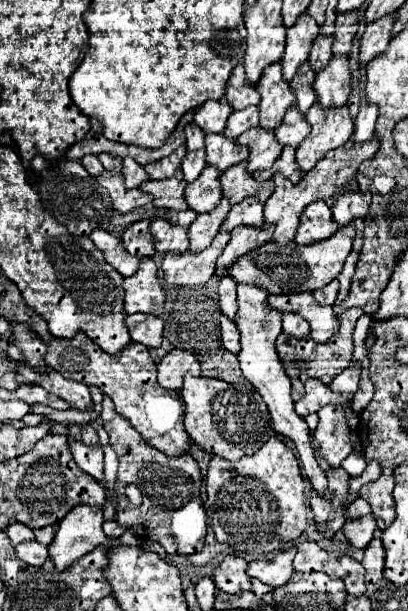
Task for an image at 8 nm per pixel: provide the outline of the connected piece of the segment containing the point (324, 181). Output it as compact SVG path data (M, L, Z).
M372 138L372 140L366 140L364 144L352 144L352 142L346 142L344 146L336 148L336 150L330 150L322 160L318 160L318 164L306 172L302 176L302 180L298 184L292 184L288 178L280 176L280 174L274 174L274 192L272 196L266 200L264 204L264 228L270 228L274 226L274 234L272 234L272 242L278 244L278 246L286 246L294 240L294 234L298 230L298 224L300 224L300 214L304 212L304 208L316 200L330 200L334 198L336 194L342 194L350 182L356 178L356 172L358 172L358 166L364 162L364 160L370 160L378 150L378 140Z

